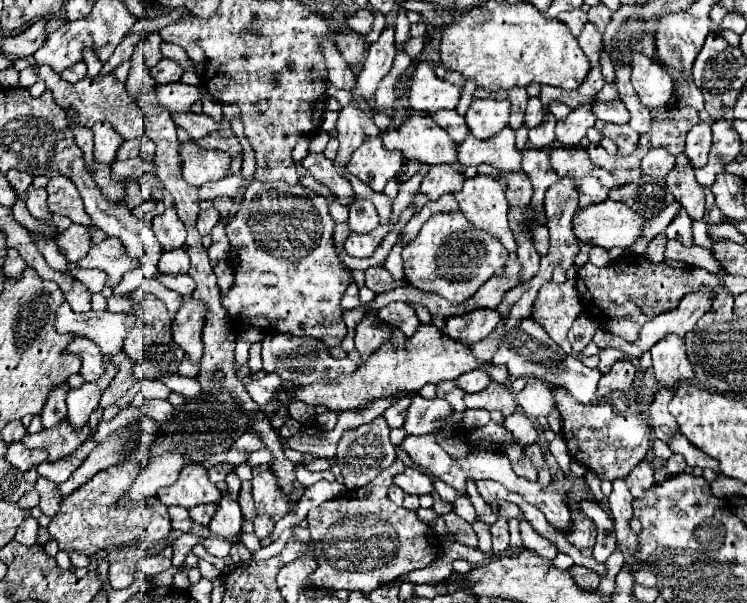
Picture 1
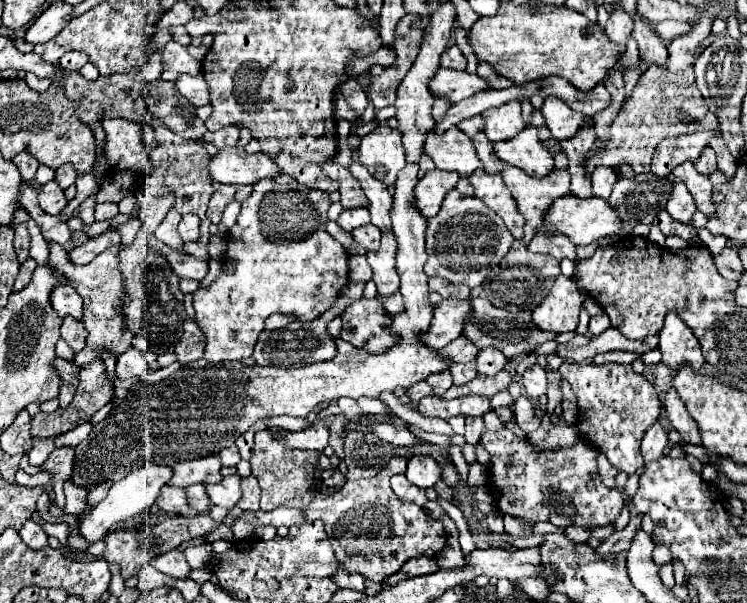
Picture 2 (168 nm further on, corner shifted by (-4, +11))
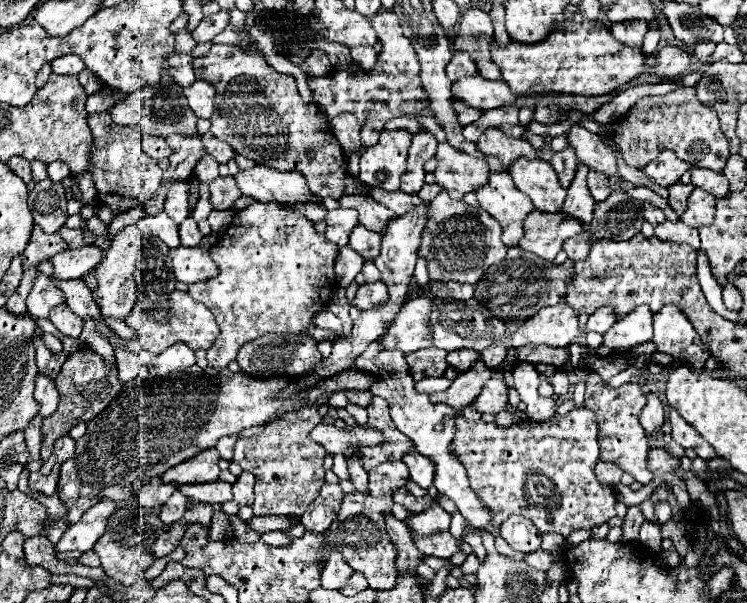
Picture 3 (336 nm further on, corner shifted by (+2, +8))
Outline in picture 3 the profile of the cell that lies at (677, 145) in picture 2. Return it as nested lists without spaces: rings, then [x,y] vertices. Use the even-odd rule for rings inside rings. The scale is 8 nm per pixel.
[[[661,151],[655,161],[651,161],[643,171],[647,177],[657,181],[661,187],[669,187],[681,179],[685,171],[689,171],[691,165],[681,161],[673,151]]]

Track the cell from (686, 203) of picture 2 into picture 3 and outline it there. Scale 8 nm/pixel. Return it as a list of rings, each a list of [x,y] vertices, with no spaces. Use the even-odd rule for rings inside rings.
[[[675,183],[673,187],[669,187],[669,205],[677,215],[685,213],[687,207],[687,199],[693,193],[693,185],[685,185],[685,183]]]

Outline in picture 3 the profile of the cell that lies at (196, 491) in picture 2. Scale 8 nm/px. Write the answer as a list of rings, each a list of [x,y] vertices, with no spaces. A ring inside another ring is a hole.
[[[175,491],[169,501],[163,505],[161,513],[159,513],[159,519],[163,523],[175,523],[183,517],[183,513],[189,509],[189,499],[185,495],[181,495],[179,491]]]

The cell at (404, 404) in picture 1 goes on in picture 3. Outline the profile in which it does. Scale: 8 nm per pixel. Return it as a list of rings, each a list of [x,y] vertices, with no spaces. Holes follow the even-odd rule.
[[[425,377],[425,379],[421,379],[421,381],[415,383],[417,391],[421,391],[421,393],[425,393],[425,395],[445,391],[449,385],[451,385],[451,381],[449,381],[447,377],[433,377],[433,379],[431,379],[431,377]]]

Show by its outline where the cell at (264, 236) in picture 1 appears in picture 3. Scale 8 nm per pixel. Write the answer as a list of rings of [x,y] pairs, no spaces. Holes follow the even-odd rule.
[[[253,201],[247,209],[233,217],[233,223],[211,249],[213,261],[219,265],[219,275],[203,283],[189,285],[189,295],[201,301],[213,315],[221,329],[213,347],[207,351],[209,367],[227,367],[241,345],[265,335],[265,333],[305,333],[317,341],[333,341],[337,335],[329,329],[321,329],[313,323],[313,315],[327,307],[331,293],[339,287],[335,279],[335,257],[339,247],[329,243],[321,233],[315,231],[313,223],[307,221],[297,211],[289,211],[277,203],[257,203]]]

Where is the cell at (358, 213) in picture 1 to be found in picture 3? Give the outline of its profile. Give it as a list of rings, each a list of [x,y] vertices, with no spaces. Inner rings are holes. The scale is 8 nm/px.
[[[333,209],[327,211],[327,229],[325,229],[325,239],[335,243],[337,247],[345,247],[349,243],[349,233],[353,227],[359,225],[357,221],[357,211],[353,209]]]

